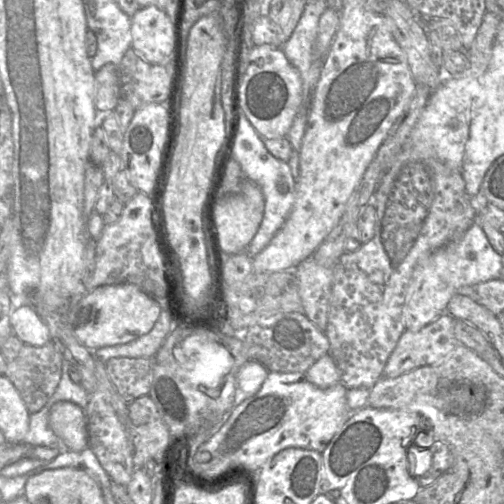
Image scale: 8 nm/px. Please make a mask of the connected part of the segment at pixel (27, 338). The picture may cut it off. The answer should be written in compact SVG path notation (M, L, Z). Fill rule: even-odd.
M23 304L12 309L10 325L13 334L26 345L43 346L51 341L49 326L29 304Z

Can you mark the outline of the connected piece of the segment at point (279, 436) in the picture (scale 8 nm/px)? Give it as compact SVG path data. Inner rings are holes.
M269 372L257 393L234 406L222 426L211 436L208 435L204 442L185 447L173 466L181 473L210 484L228 474L256 475L270 458L286 448L302 448L322 453L352 413L347 404L347 392L348 389L341 381L321 389L310 383L303 373Z

